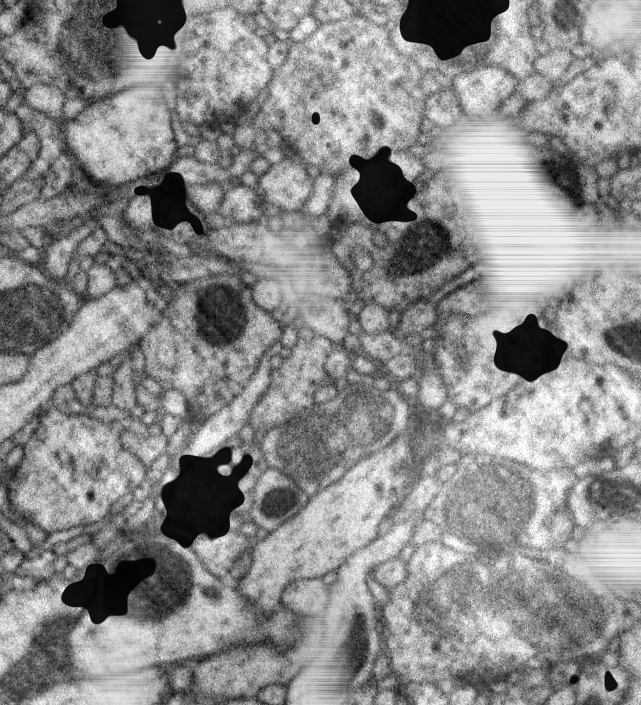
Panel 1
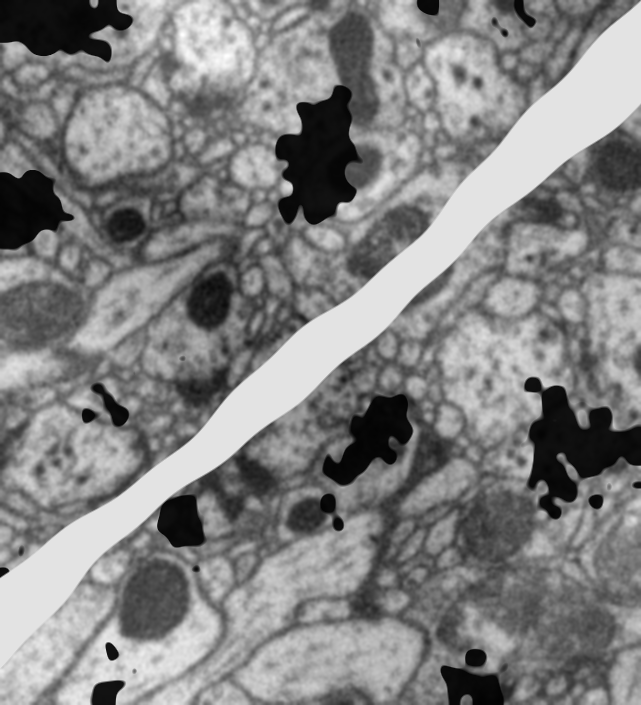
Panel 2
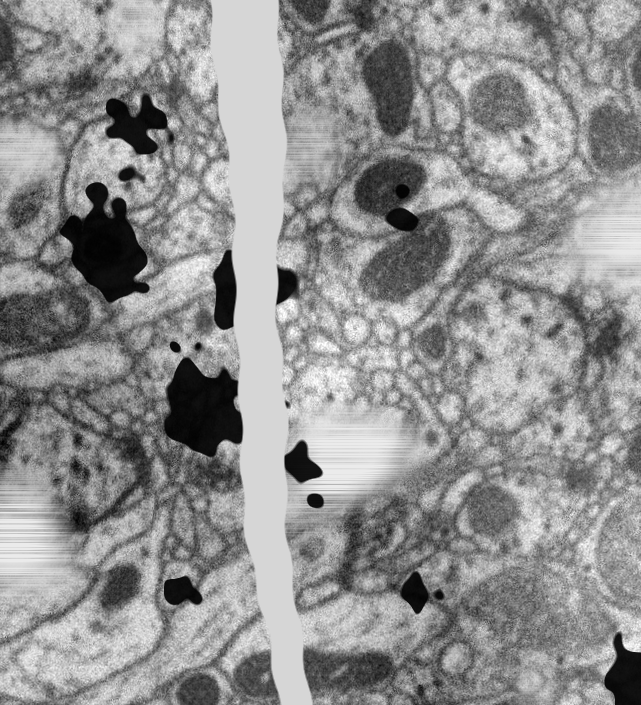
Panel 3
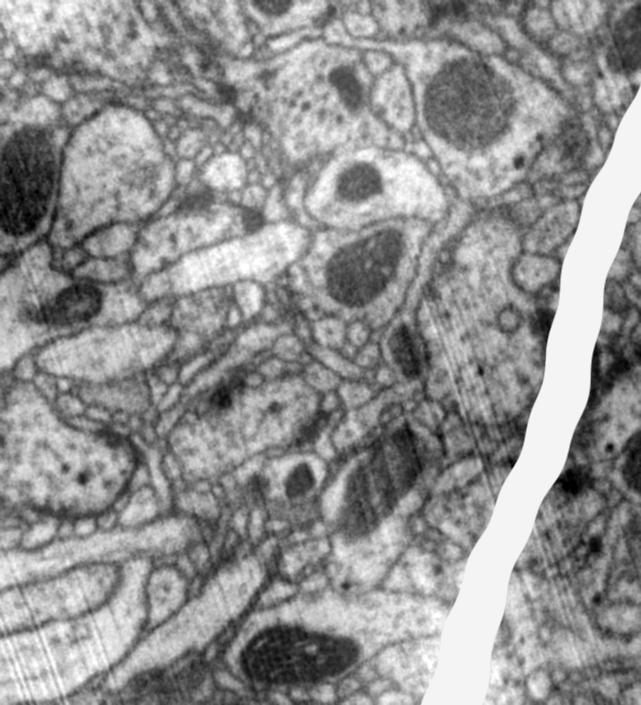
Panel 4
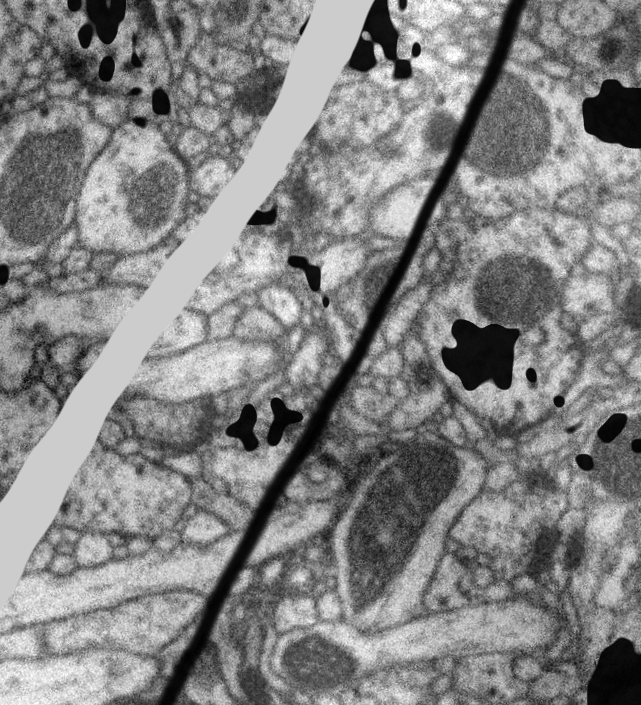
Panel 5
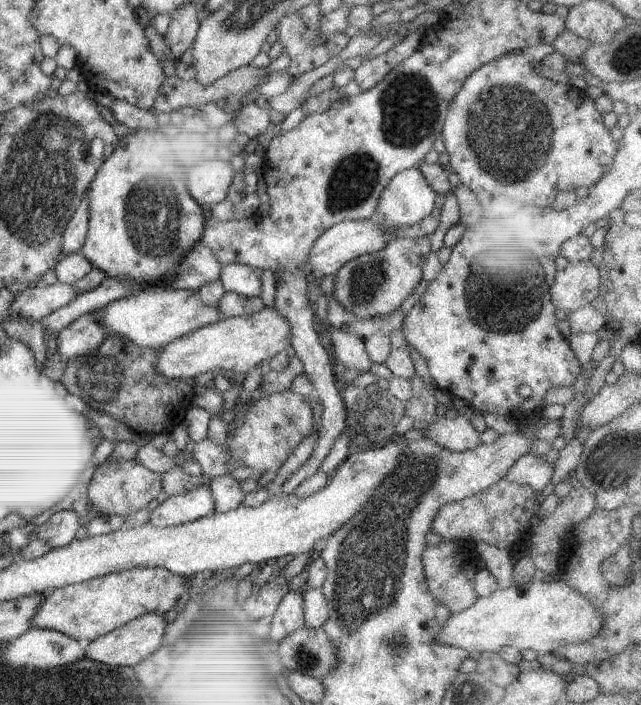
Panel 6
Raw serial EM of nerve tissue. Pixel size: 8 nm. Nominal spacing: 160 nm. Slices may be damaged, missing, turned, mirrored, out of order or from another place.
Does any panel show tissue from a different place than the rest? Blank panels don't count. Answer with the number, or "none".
none

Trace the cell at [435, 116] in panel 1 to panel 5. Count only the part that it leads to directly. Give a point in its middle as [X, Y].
[339, 187]

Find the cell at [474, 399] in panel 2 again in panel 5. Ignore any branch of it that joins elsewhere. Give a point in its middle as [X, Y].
[507, 283]

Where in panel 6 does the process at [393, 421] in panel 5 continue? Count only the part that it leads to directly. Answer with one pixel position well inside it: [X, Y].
[423, 405]

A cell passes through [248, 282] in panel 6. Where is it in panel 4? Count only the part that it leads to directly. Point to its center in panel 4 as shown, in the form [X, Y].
[250, 297]

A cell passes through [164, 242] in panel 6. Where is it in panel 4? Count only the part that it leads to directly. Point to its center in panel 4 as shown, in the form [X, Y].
[113, 173]

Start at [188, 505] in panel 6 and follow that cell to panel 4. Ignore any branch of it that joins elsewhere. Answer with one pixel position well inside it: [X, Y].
[142, 506]

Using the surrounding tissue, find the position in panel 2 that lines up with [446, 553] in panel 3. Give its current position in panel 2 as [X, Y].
[450, 573]

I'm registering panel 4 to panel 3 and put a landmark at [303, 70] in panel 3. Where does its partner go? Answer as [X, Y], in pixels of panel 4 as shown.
[264, 71]

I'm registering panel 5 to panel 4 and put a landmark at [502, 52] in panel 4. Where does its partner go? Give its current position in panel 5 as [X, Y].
[517, 58]

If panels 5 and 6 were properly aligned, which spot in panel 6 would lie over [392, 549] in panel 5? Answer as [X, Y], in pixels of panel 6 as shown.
[387, 544]

